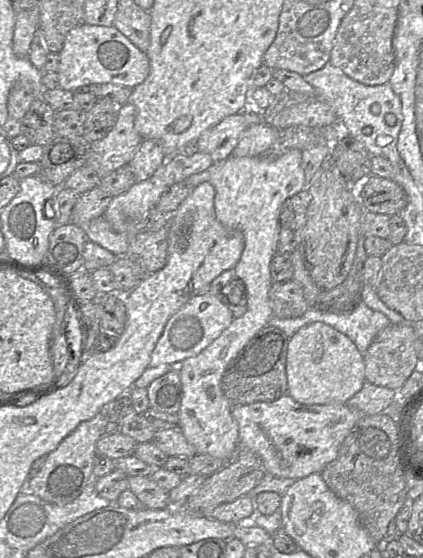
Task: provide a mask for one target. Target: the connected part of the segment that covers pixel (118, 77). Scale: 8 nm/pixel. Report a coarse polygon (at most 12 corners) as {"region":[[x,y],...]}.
{"region":[[112,26],[71,29],[60,88],[134,88],[147,55]]}

